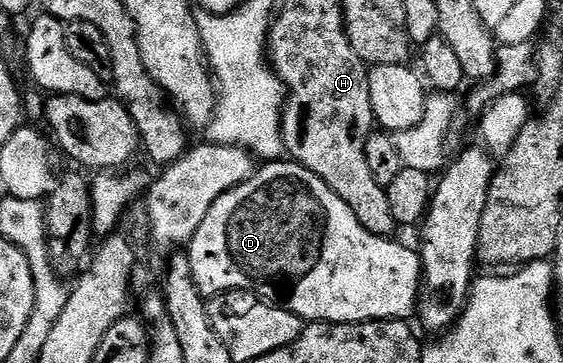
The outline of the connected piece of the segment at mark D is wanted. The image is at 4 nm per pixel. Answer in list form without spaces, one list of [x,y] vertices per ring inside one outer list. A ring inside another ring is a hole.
[[[269,161],[258,166],[248,181],[223,193],[223,197],[219,197],[219,201],[215,201],[215,205],[211,205],[207,217],[203,217],[203,225],[199,225],[198,231],[187,246],[187,254],[191,261],[191,273],[195,277],[195,285],[206,297],[220,295],[222,291],[251,291],[264,299],[266,303],[274,303],[276,307],[282,307],[295,313],[306,324],[368,323],[374,319],[409,321],[414,318],[417,301],[421,294],[421,256],[414,248],[412,251],[411,248],[404,247],[395,240],[396,238],[376,235],[363,229],[363,225],[359,225],[359,217],[355,217],[355,213],[351,213],[347,201],[338,197],[322,179],[315,177],[315,173],[311,173],[300,163]]]

